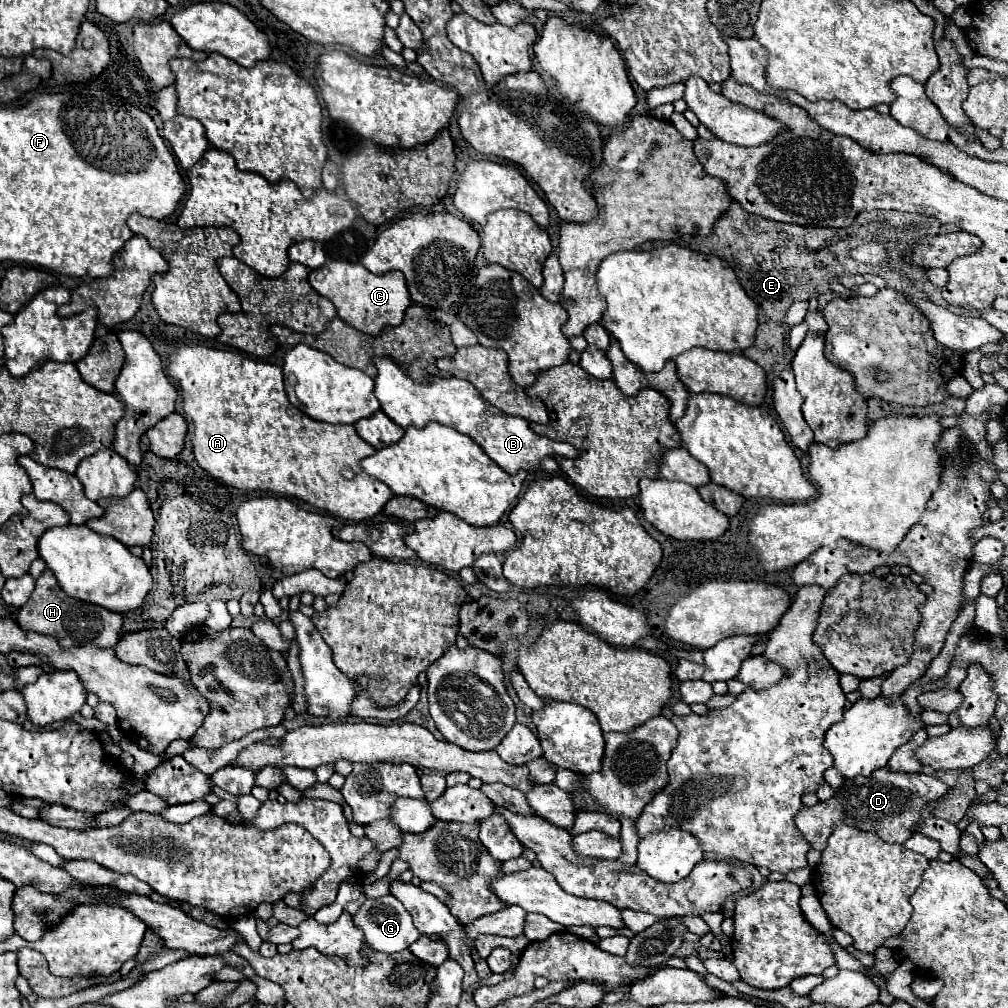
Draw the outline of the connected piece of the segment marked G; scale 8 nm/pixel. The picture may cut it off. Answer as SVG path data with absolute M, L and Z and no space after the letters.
M392 894L374 902L366 902L360 920L370 938L366 942L370 942L374 950L386 954L400 952L420 938L420 932L412 924L410 912L406 912L402 902L396 900Z

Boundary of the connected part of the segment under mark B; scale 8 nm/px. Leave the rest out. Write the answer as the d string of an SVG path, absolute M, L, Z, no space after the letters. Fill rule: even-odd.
M380 356L374 358L376 368L376 398L386 412L390 420L394 420L398 426L406 428L410 424L426 426L428 422L438 422L444 426L450 426L466 436L470 436L486 454L490 460L494 460L504 472L516 474L518 470L536 472L540 468L540 462L544 456L564 456L564 458L576 458L576 450L570 444L554 442L546 436L538 436L534 430L530 430L530 424L524 418L508 416L490 402L486 402L480 392L466 380L460 378L430 378L428 384L416 382L408 376L408 372L398 366L394 358Z

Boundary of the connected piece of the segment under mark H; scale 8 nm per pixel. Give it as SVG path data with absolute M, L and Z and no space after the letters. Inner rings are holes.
M46 568L42 576L36 580L36 588L30 600L18 612L18 626L22 630L32 630L48 636L56 636L62 648L68 646L86 646L98 644L100 648L114 648L118 644L118 634L122 630L122 614L106 610L96 604L88 604L76 598L70 598L58 586L54 574ZM76 606L76 610L74 610Z

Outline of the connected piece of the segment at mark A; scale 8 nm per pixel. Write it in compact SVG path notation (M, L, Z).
M194 344L180 346L170 356L168 374L176 378L182 388L184 414L194 426L192 448L198 466L224 484L240 490L270 490L296 496L320 510L352 522L372 518L382 510L384 502L392 498L392 490L384 482L360 468L360 460L372 456L376 450L356 434L354 426L324 424L292 406L284 392L280 366L250 358L242 352Z

